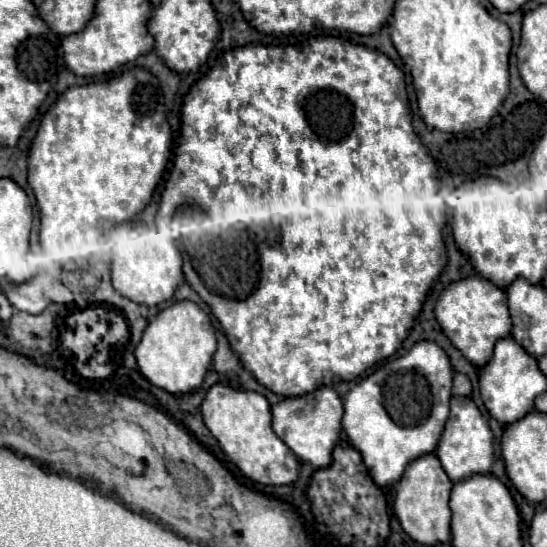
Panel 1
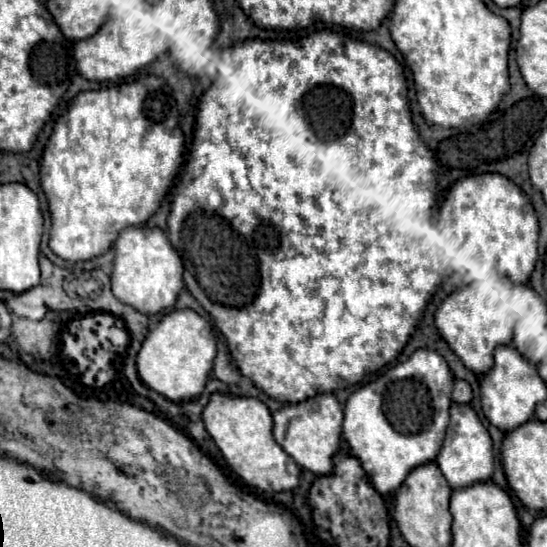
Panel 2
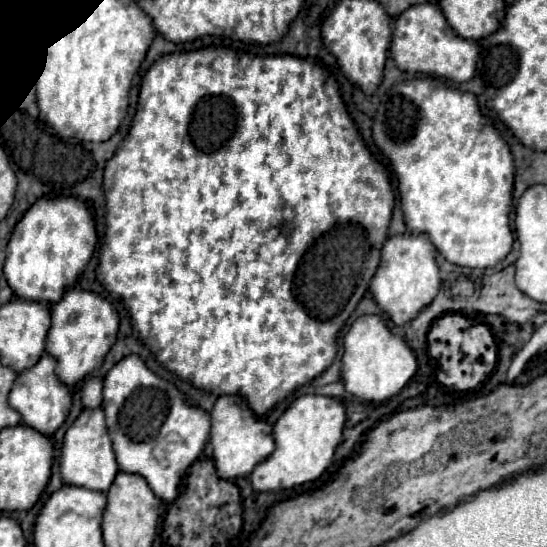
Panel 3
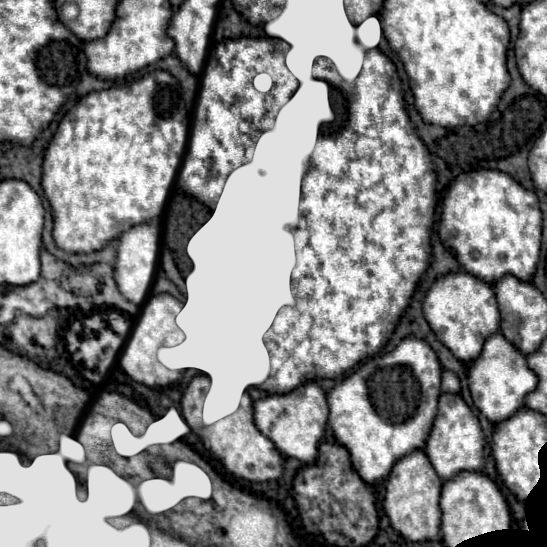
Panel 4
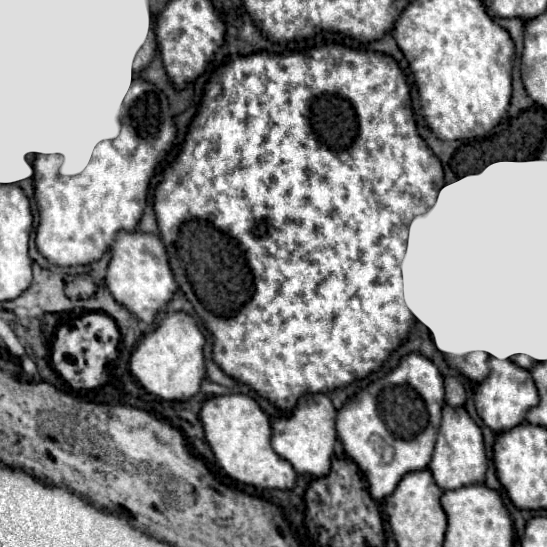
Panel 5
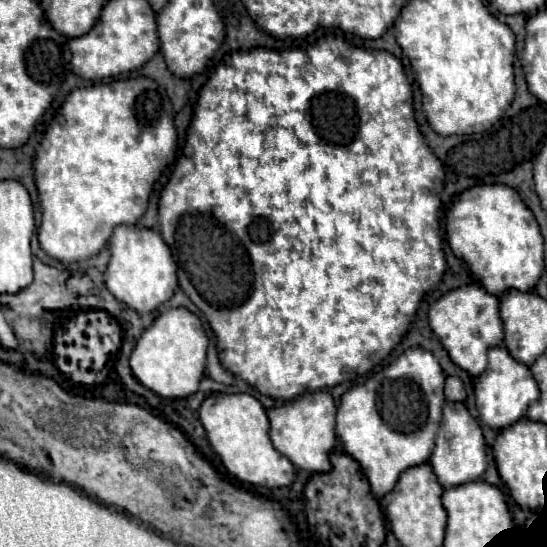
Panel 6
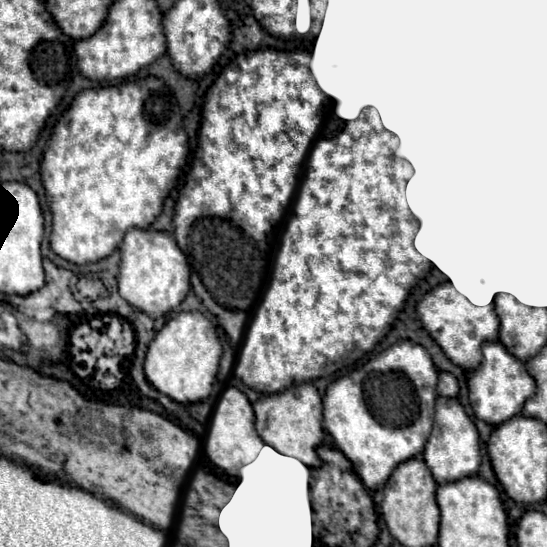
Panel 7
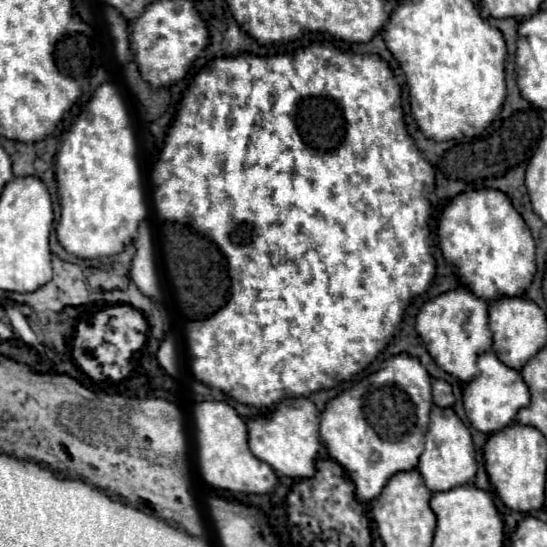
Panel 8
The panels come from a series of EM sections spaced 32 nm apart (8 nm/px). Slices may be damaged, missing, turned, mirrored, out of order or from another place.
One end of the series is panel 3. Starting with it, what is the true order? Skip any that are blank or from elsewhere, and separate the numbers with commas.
3, 5, 8, 6, 7, 2, 1, 4

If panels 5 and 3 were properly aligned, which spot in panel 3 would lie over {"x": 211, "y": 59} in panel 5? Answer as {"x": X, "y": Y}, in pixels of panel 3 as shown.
{"x": 335, "y": 59}

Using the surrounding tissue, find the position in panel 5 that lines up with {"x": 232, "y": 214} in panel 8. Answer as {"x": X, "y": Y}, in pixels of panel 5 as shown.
{"x": 250, "y": 209}

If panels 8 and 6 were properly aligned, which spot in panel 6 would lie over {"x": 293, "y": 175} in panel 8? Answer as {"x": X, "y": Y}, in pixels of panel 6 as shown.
{"x": 308, "y": 171}

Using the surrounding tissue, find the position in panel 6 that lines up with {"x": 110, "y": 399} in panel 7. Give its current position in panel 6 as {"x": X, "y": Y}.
{"x": 94, "y": 392}

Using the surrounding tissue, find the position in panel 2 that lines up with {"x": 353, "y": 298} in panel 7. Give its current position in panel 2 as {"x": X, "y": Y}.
{"x": 377, "y": 310}

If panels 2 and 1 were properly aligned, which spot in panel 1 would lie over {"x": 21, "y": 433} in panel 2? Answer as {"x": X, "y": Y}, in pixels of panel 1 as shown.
{"x": 21, "y": 427}

